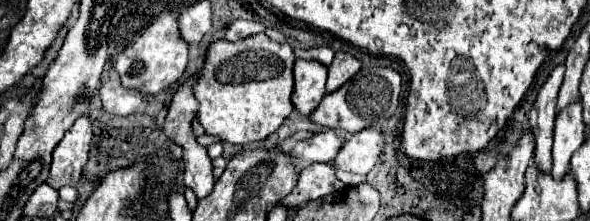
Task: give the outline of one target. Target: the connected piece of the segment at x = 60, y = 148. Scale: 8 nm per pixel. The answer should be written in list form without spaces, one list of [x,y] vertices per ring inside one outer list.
[[[83,115],[65,133],[61,143],[53,151],[51,175],[47,179],[47,183],[51,187],[55,187],[55,189],[61,189],[65,185],[75,187],[81,181],[83,169],[89,159],[91,139],[93,139],[91,119],[87,115]]]

